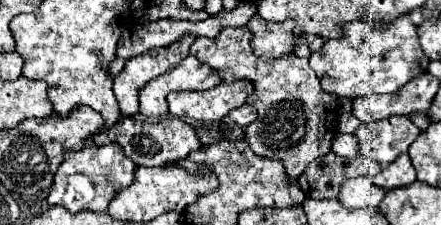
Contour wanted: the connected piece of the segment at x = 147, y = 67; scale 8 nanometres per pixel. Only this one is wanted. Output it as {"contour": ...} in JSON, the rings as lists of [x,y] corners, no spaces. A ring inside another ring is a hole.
{"contour":[[[184,35],[178,43],[170,47],[160,47],[158,51],[146,51],[138,55],[138,59],[130,59],[126,67],[120,71],[114,83],[114,95],[122,115],[136,115],[138,113],[138,91],[150,79],[170,71],[176,67],[184,57],[188,57],[190,45],[196,41],[194,35]]]}

